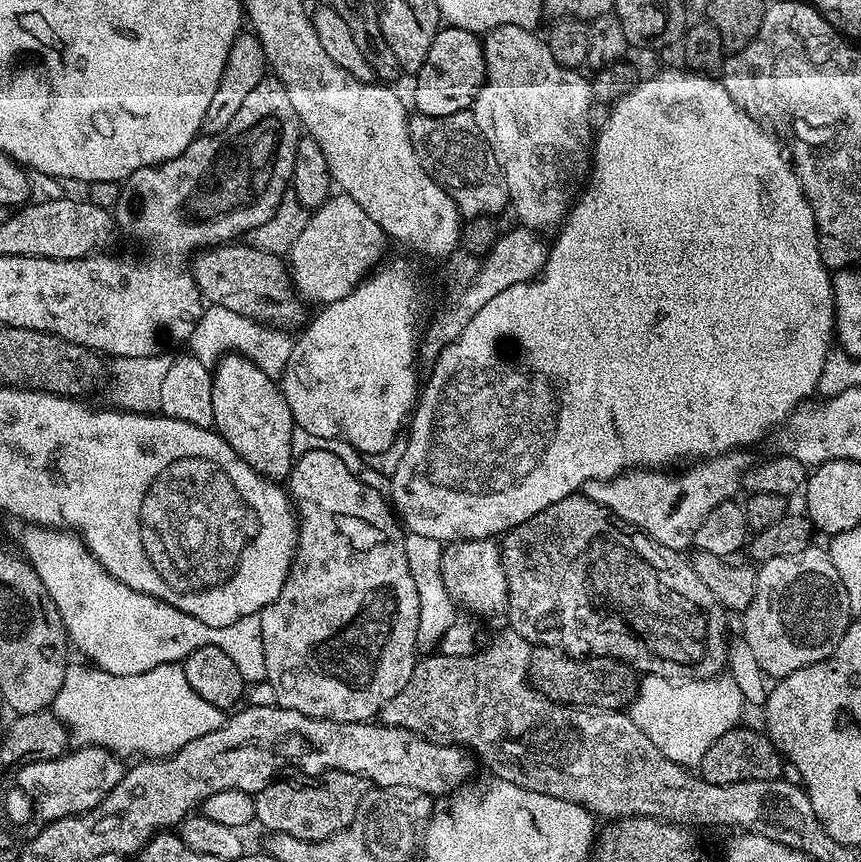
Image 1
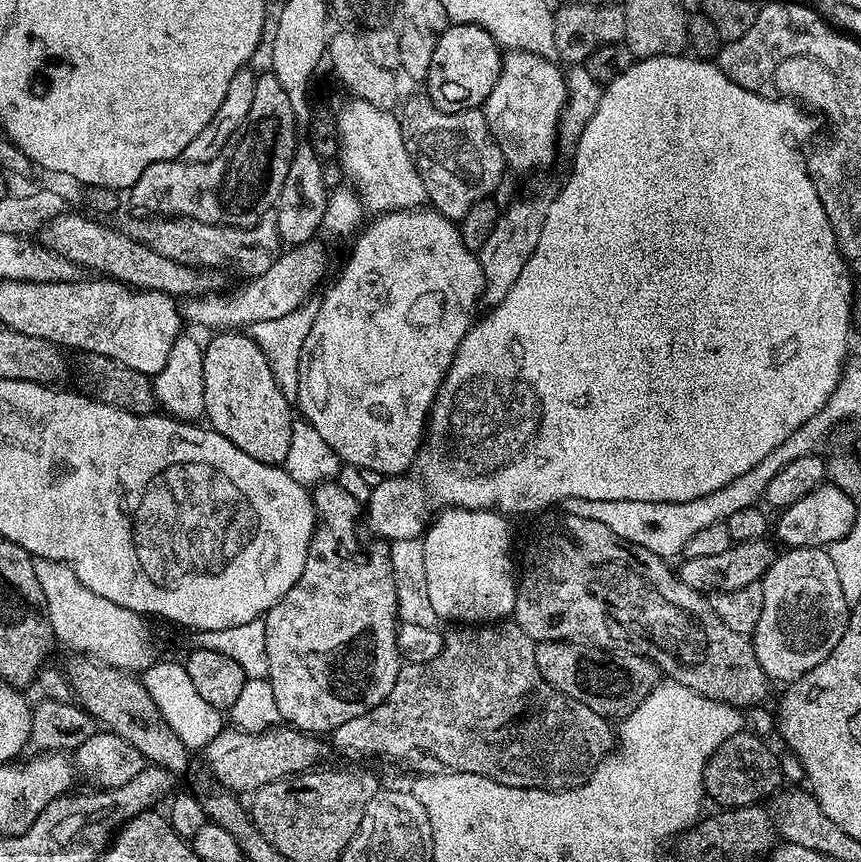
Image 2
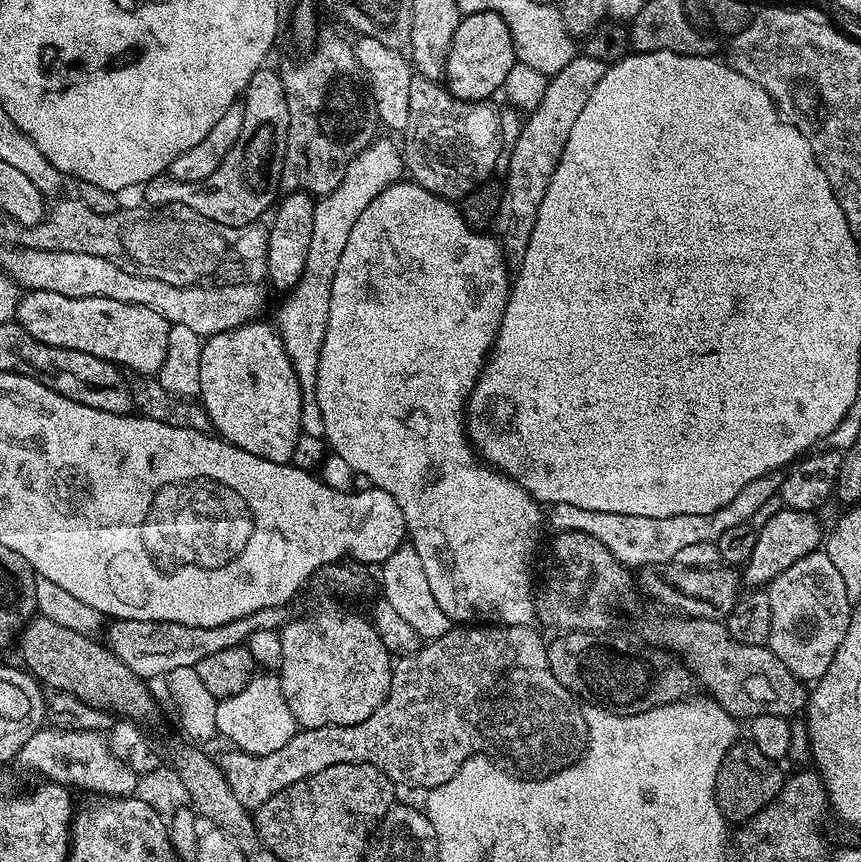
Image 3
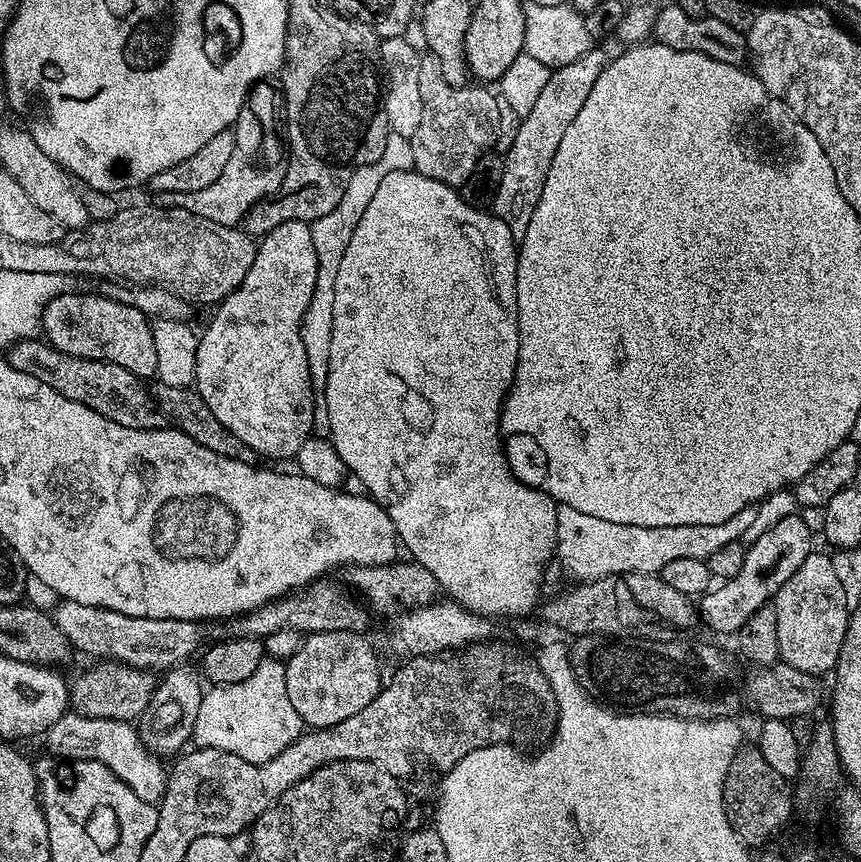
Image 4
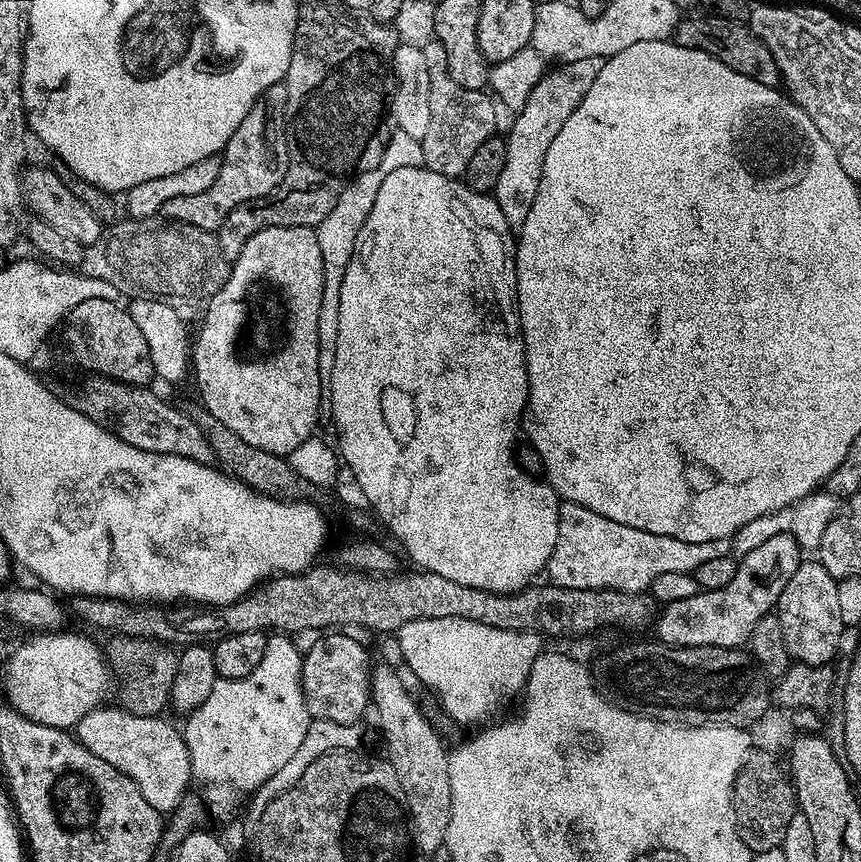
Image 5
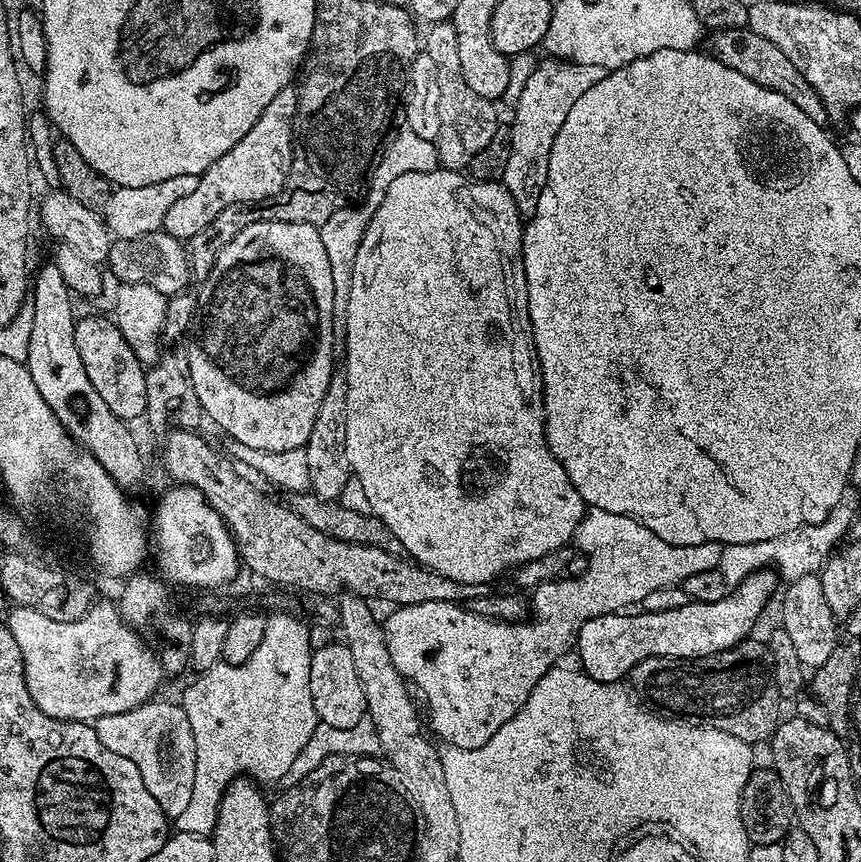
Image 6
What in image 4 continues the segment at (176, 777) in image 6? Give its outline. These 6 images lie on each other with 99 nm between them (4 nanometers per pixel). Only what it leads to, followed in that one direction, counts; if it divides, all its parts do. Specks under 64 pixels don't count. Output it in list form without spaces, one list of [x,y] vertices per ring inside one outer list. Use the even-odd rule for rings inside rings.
[[[69,710],[64,713],[62,718],[58,718],[58,722],[54,722],[54,726],[48,728],[46,739],[48,739],[49,748],[47,751],[53,757],[60,760],[97,760],[102,762],[119,780],[126,782],[126,786],[130,786],[130,790],[134,790],[134,794],[138,794],[138,798],[142,798],[146,802],[156,804],[164,794],[166,768],[160,765],[163,764],[161,757],[153,756],[140,740],[135,723],[126,720],[111,720],[110,718],[86,718],[82,714]]]

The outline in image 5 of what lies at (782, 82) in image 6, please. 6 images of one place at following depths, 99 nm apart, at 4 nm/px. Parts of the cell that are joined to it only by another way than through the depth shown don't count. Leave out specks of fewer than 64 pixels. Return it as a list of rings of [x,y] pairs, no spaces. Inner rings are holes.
[[[717,16],[701,17],[681,21],[674,33],[674,42],[687,49],[702,50],[704,53],[718,58],[732,70],[746,74],[747,77],[753,77],[762,85],[774,88],[781,83],[780,71],[777,63],[774,62],[773,55],[770,54],[769,48],[752,32],[749,25],[743,21],[720,19]]]

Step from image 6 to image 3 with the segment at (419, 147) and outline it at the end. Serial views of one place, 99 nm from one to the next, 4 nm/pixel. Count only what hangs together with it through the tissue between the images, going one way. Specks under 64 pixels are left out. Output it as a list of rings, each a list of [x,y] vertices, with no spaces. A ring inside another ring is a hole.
[[[377,138],[373,140],[350,166],[346,174],[329,196],[319,197],[314,204],[314,234],[310,234],[306,270],[296,287],[287,295],[288,301],[280,308],[278,331],[286,346],[286,354],[294,366],[294,374],[300,383],[300,393],[305,398],[316,395],[316,375],[318,358],[322,354],[322,342],[326,338],[326,318],[330,318],[330,294],[334,286],[334,274],[338,274],[338,262],[342,259],[342,250],[346,238],[358,217],[382,190],[397,183],[405,175],[404,153],[401,145],[392,140]]]

